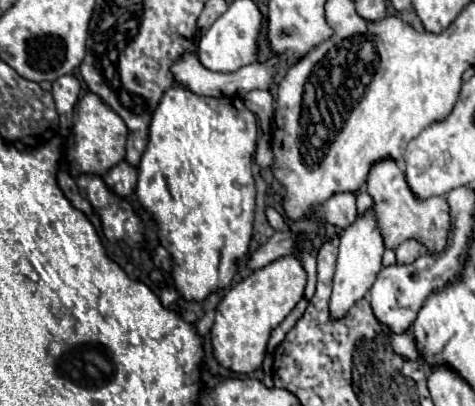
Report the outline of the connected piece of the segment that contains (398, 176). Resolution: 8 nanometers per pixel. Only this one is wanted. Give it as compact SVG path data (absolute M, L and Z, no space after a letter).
M393 160L377 162L367 178L367 192L373 198L373 212L375 220L381 228L381 236L385 248L395 250L403 240L419 240L427 254L439 252L439 248L447 246L447 236L451 230L451 216L447 216L447 200L443 196L417 200L405 180L405 172Z

